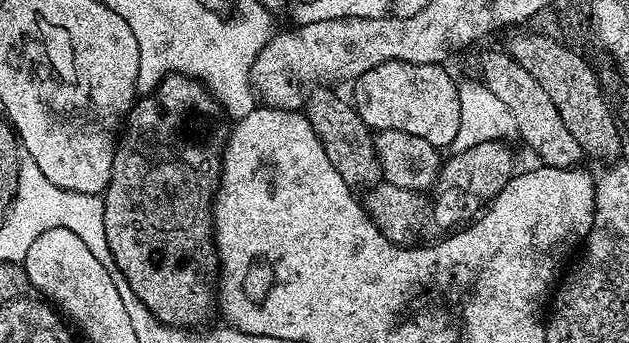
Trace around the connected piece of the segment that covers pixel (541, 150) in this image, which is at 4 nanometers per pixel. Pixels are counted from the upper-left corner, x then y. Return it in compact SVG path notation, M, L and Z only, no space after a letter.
M505 51L486 52L478 60L478 68L482 71L480 76L481 83L485 84L504 106L508 106L508 114L512 114L514 119L514 130L517 139L522 139L536 155L539 156L541 163L548 168L569 168L583 163L584 153L580 142L572 138L568 131L568 126L560 118L560 110L556 110L552 98L548 98L548 93L544 91L540 82L520 66Z

